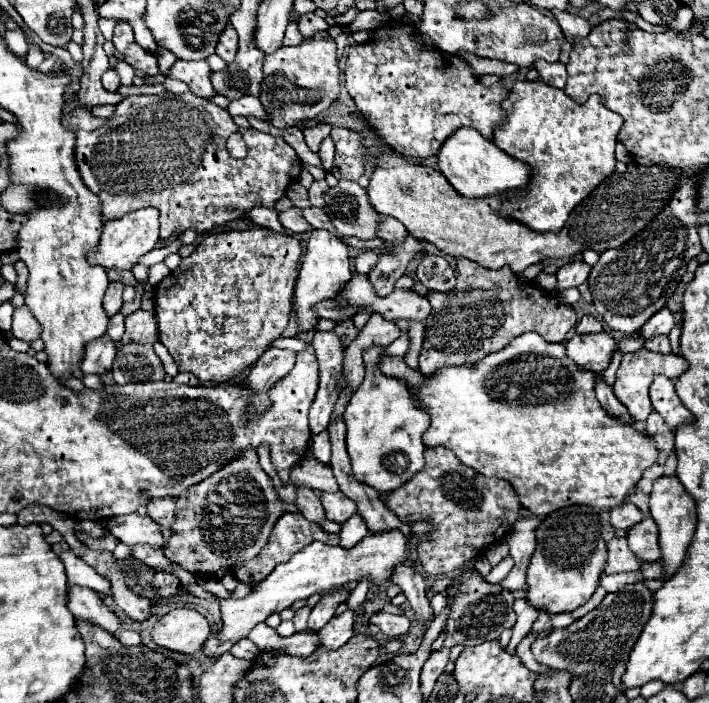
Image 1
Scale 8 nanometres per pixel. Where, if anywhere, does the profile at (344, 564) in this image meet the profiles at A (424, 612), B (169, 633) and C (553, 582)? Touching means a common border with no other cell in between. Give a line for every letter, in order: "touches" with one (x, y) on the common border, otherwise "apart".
A: touches (396, 565)
B: touches (206, 639)
C: apart

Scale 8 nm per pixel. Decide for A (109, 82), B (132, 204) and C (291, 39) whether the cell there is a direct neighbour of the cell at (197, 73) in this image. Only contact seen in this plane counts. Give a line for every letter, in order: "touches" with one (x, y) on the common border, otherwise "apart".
A: apart
B: touches (198, 96)
C: apart

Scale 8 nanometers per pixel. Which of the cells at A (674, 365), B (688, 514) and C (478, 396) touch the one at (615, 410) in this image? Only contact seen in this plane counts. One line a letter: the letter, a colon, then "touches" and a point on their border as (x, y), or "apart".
A: touches (623, 404)
B: apart
C: touches (604, 408)

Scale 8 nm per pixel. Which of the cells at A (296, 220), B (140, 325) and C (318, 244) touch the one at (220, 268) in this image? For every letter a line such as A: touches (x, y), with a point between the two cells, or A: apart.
A: touches (292, 234)
B: touches (157, 324)
C: touches (296, 280)

